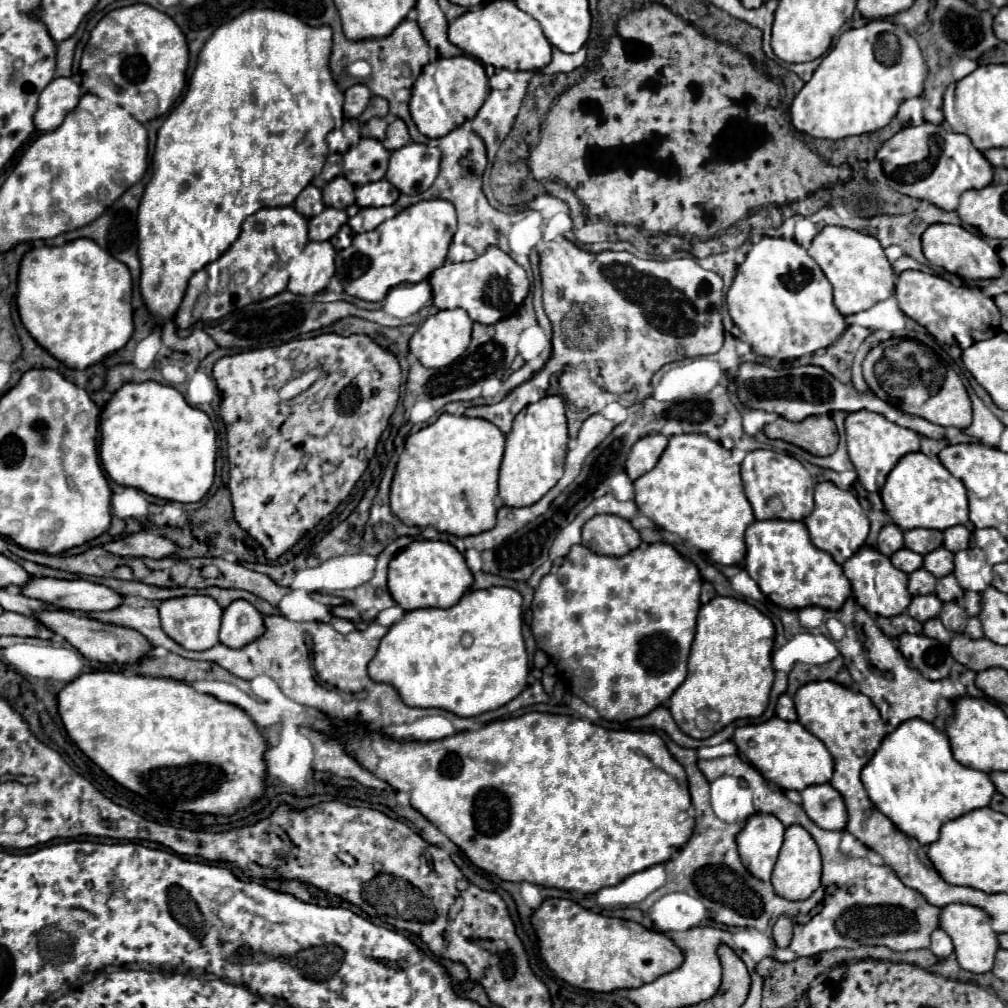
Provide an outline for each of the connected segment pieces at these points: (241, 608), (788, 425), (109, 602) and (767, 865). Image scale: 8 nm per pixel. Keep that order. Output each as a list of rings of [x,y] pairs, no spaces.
[[[234,601],[224,609],[222,627],[220,627],[220,643],[240,649],[246,643],[258,639],[264,633],[262,615],[248,601]]]
[[[830,415],[806,417],[804,421],[788,421],[778,417],[764,427],[766,437],[788,441],[812,455],[832,455],[838,447],[838,431]]]
[[[32,577],[30,583],[20,589],[24,595],[46,601],[66,611],[110,611],[122,605],[122,595],[114,589],[84,579],[64,581],[50,577]]]
[[[754,813],[744,823],[736,845],[744,867],[760,881],[770,881],[786,827],[776,815]]]

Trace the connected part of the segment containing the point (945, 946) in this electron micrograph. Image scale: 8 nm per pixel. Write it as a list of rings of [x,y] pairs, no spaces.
[[[936,929],[936,931],[932,933],[932,945],[930,945],[930,951],[932,951],[936,957],[940,957],[940,959],[948,957],[948,955],[954,951],[954,945],[952,945],[950,937],[948,937],[942,929]]]

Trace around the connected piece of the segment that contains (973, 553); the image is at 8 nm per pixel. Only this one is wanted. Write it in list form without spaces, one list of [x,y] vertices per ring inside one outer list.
[[[970,547],[954,555],[954,575],[966,591],[982,593],[992,583],[992,567],[986,561],[984,551]]]

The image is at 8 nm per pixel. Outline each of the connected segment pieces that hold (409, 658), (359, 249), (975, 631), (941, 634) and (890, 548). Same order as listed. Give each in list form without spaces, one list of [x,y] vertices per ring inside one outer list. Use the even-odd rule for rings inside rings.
[[[510,587],[466,591],[450,609],[408,611],[382,637],[376,655],[368,663],[368,675],[376,683],[392,685],[410,707],[438,707],[458,717],[474,717],[510,703],[528,685],[528,653],[522,639],[522,595]]]
[[[444,199],[420,201],[384,221],[370,233],[354,235],[348,249],[338,251],[336,273],[344,279],[344,291],[364,301],[382,301],[388,289],[400,283],[420,283],[446,261],[448,245],[456,233],[456,209]]]
[[[970,617],[968,619],[968,625],[964,629],[964,635],[968,635],[970,639],[982,639],[984,633],[982,633],[982,625],[978,621],[978,617]]]
[[[930,619],[930,621],[926,621],[926,623],[924,623],[924,635],[932,637],[932,639],[944,643],[944,645],[948,645],[950,639],[952,639],[952,633],[940,623],[940,619]]]
[[[894,523],[882,527],[880,535],[878,535],[878,551],[884,553],[884,555],[892,555],[896,553],[898,549],[904,547],[904,539],[902,539],[902,529],[896,527]]]

